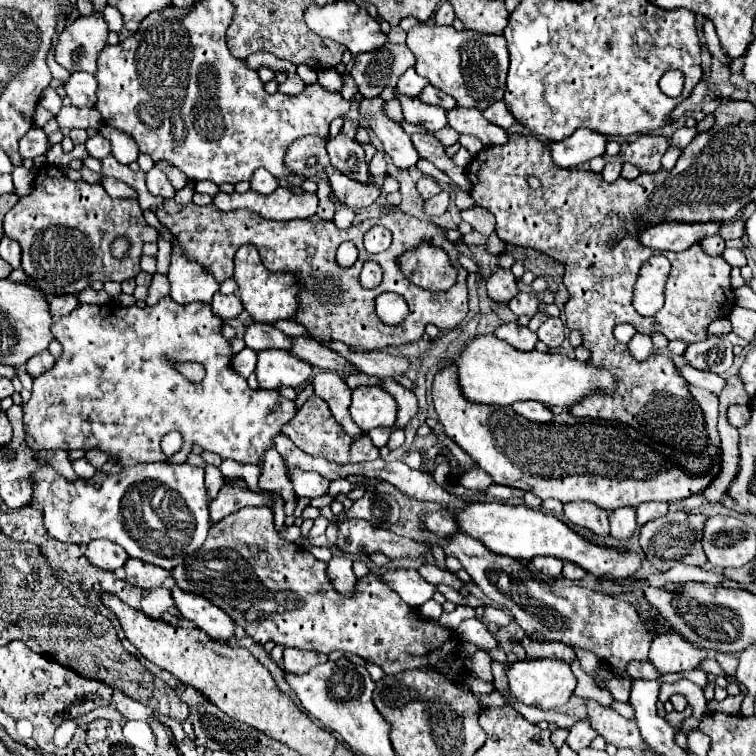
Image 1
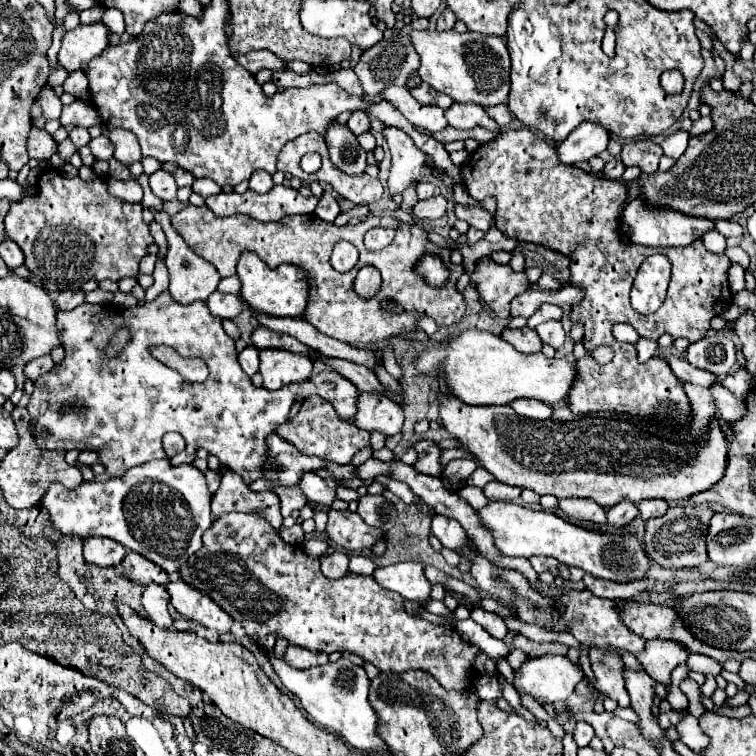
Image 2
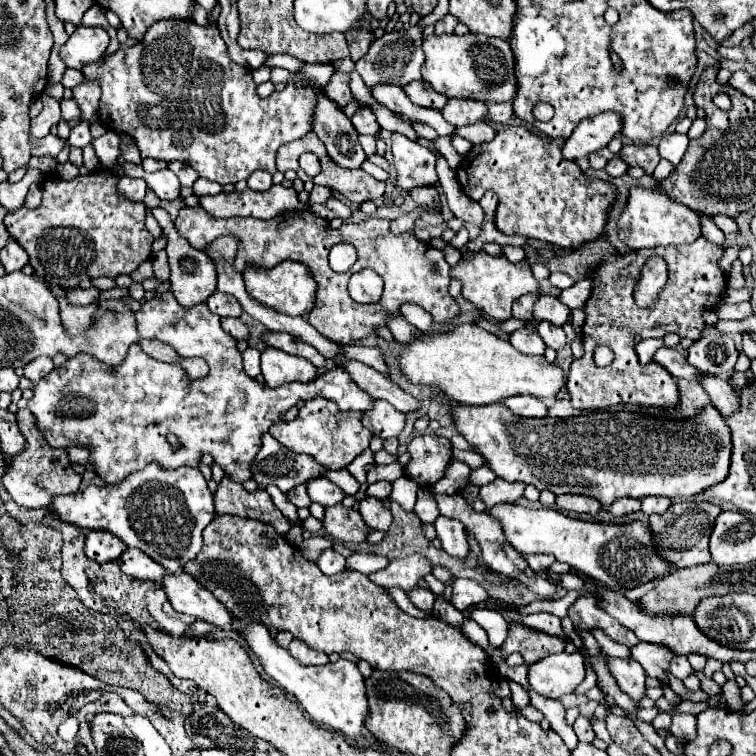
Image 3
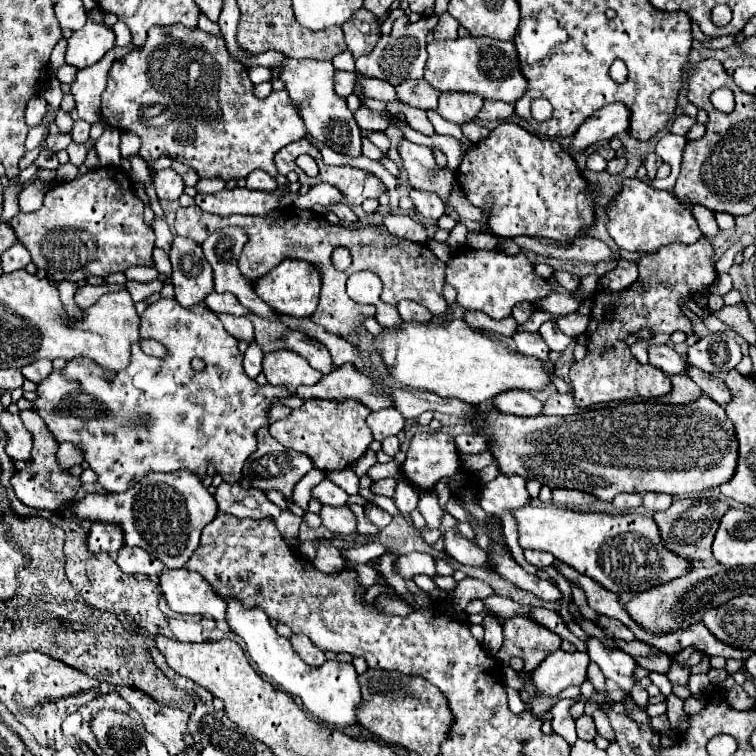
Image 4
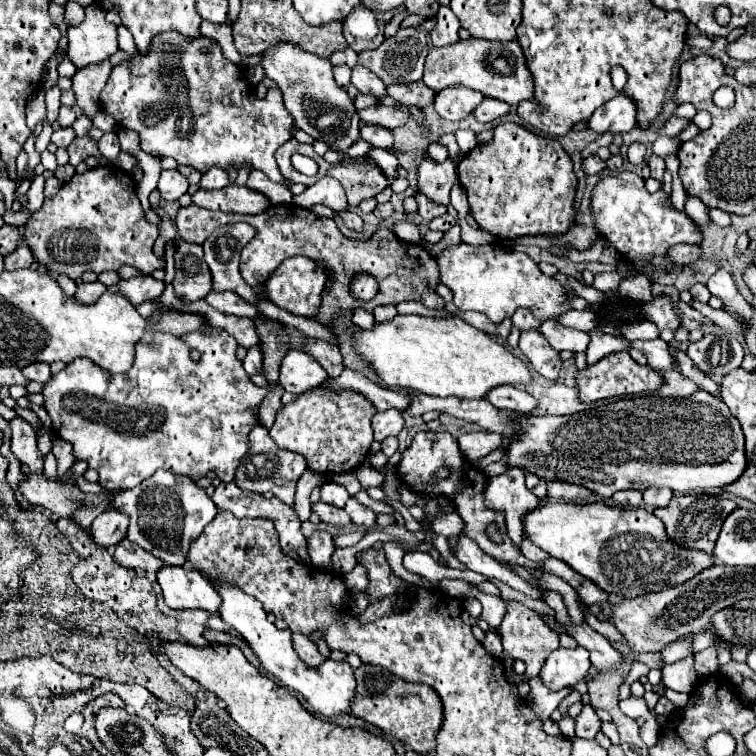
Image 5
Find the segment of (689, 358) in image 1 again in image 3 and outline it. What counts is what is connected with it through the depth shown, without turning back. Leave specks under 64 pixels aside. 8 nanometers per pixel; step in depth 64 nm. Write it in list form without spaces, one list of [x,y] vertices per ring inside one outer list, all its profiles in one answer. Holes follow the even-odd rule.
[[[724,334],[702,336],[702,340],[692,342],[692,346],[688,348],[688,362],[700,372],[712,376],[732,374],[736,358],[738,358],[738,350],[732,338]]]

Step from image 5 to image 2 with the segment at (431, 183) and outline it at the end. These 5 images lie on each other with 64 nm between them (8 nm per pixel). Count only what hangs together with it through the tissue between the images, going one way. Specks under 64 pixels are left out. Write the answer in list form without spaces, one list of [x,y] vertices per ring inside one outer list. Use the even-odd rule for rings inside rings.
[[[384,126],[382,134],[392,154],[388,190],[390,194],[402,194],[410,182],[416,182],[420,176],[430,174],[430,166],[428,168],[424,166],[426,166],[426,160],[428,164],[432,164],[432,160],[414,146],[412,138],[404,130],[394,126]]]

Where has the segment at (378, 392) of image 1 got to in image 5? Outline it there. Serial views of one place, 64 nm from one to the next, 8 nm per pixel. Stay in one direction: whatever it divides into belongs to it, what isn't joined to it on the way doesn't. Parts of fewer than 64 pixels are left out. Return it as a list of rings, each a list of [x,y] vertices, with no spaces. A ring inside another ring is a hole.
[[[386,410],[386,412],[376,412],[372,416],[372,430],[374,430],[374,440],[382,442],[388,436],[396,436],[404,428],[404,418],[402,412],[396,410]]]

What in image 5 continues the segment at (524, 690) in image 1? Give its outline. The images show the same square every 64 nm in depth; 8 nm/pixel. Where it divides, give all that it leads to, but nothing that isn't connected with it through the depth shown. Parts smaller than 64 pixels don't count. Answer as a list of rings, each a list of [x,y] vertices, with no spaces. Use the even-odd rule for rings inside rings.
[[[580,646],[576,650],[558,648],[544,662],[538,678],[546,688],[562,690],[566,686],[574,686],[580,680],[584,680],[588,668],[590,668],[590,658],[586,648]]]

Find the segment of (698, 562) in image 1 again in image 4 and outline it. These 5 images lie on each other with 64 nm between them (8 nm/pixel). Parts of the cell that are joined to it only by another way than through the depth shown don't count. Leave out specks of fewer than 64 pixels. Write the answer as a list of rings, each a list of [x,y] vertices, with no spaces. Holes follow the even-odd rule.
[[[676,498],[668,510],[656,512],[652,518],[660,528],[660,538],[664,540],[664,546],[670,552],[676,552],[676,556],[684,556],[684,560],[694,564],[712,558],[710,546],[718,530],[718,522],[728,508],[730,506],[718,498]]]

